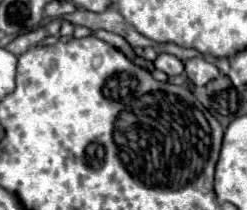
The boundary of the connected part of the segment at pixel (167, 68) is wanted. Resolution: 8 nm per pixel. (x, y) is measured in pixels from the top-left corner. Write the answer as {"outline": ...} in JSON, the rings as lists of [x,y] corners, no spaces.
{"outline":[[[160,53],[160,55],[158,55],[158,59],[154,61],[154,65],[156,65],[156,69],[164,71],[164,73],[166,73],[166,75],[170,75],[170,77],[180,75],[180,73],[184,71],[182,61],[180,61],[178,57],[174,57],[174,55],[168,55],[168,53]]]}

